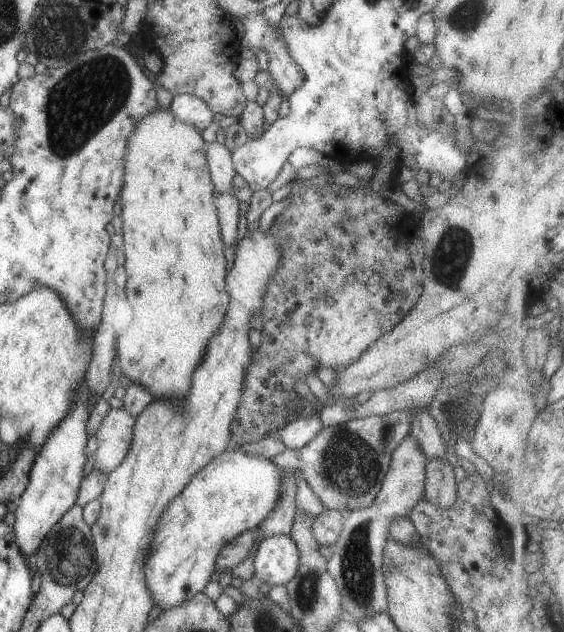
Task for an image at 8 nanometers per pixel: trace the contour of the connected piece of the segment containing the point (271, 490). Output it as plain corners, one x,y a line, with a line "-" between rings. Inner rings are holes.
236,446
228,447
223,453
214,457
197,475
191,477
187,487
171,499
165,513
161,515
155,537
151,543
151,555
145,565
145,583
149,587
154,605
167,611
171,607
181,605
185,599
193,599
194,595
202,592
217,570
217,555
219,551
233,541
243,531
256,529
257,526
271,513
281,497
281,483
285,470
275,465
270,459
253,453
243,453

